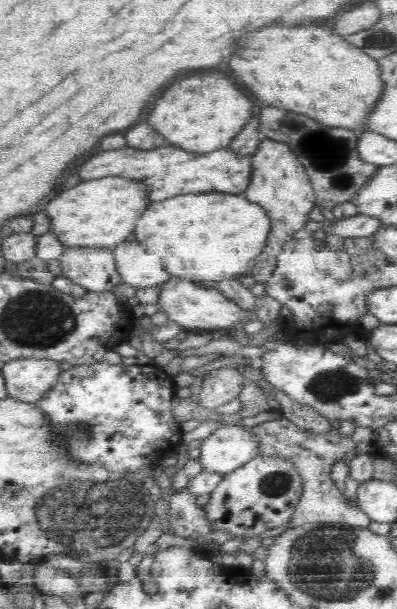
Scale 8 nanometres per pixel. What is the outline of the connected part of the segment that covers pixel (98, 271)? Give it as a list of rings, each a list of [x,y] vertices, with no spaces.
[[[88,247],[67,248],[59,259],[61,272],[68,275],[72,280],[82,284],[88,291],[113,290],[118,284],[122,283],[118,263],[116,263],[115,250],[113,248],[91,249]]]

